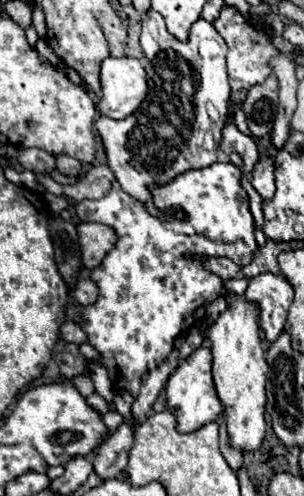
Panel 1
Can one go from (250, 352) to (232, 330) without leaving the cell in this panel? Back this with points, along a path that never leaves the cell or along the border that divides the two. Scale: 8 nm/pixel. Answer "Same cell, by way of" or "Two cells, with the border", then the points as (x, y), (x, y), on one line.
Same cell, by way of (246, 342)

